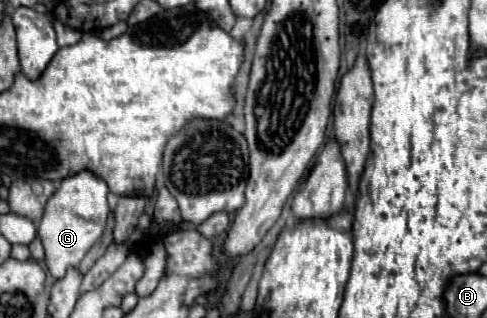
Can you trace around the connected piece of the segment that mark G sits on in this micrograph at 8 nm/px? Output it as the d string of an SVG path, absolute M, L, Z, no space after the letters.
M83 170L71 178L65 178L59 190L49 198L45 214L39 222L39 238L45 246L45 264L53 278L63 278L69 268L77 268L89 248L103 236L109 214L107 194L107 184Z

